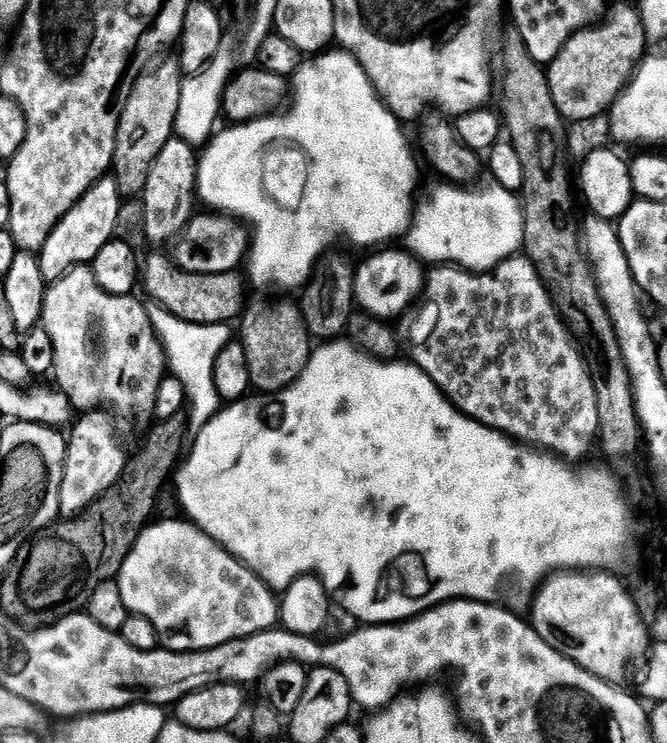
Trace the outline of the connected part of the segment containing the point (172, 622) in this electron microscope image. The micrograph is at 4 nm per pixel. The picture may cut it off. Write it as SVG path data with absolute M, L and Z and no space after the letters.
M187 519L166 520L162 524L157 522L149 523L143 534L136 540L136 545L130 550L130 554L126 558L126 562L120 568L118 583L122 590L122 602L126 602L129 613L134 616L146 618L155 626L157 633L162 637L162 644L169 652L205 652L211 648L222 646L226 642L234 642L235 640L244 640L248 636L253 636L259 632L266 632L270 628L277 627L280 619L280 606L278 596L273 589L269 588L265 581L261 580L255 572L251 572L247 566L240 563L236 557L231 556L217 540L207 536L201 528L197 528L195 524Z

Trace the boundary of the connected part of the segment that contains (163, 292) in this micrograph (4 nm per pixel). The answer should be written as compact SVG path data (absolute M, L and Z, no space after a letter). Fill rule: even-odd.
M165 253L152 257L142 272L142 286L145 286L148 298L170 310L175 317L194 325L229 325L237 321L248 300L244 280L247 286L245 275L238 270L218 275L190 274L172 263L171 257Z

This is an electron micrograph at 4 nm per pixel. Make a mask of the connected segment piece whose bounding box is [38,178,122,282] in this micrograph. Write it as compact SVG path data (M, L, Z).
M101 178L78 203L58 222L38 253L40 270L45 282L55 282L68 275L73 268L91 265L92 257L117 235L122 197L115 179Z

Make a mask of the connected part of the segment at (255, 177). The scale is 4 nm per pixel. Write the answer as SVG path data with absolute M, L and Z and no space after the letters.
M343 50L335 51L329 51L319 58L309 59L312 60L309 64L308 61L301 63L299 70L291 76L290 84L292 84L292 92L296 96L344 96L344 108L335 108L328 100L296 100L292 104L292 109L285 116L266 114L261 118L251 119L247 123L228 126L230 128L226 129L225 132L217 131L207 141L209 144L208 149L204 152L204 157L201 155L198 160L196 188L198 189L199 199L201 196L212 207L209 209L220 214L227 214L229 217L250 226L250 255L246 260L246 272L251 283L256 283L260 288L303 289L312 279L313 272L321 257L329 251L327 248L335 240L349 240L350 243L357 244L360 248L373 247L372 249L375 249L377 246L387 245L384 243L387 240L394 239L395 236L403 237L408 231L409 224L412 223L414 215L414 203L412 204L412 160L408 157L407 146L404 145L404 132L400 129L403 128L401 121L397 120L385 108L383 101L378 99L376 93L372 91L372 84L369 83L368 76L365 75L360 64L348 52Z

